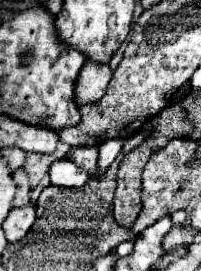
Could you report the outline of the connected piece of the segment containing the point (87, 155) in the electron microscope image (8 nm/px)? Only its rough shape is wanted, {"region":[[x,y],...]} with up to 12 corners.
{"region":[[97,146],[71,148],[67,158],[83,170],[99,172]]}

